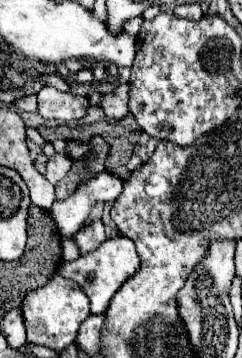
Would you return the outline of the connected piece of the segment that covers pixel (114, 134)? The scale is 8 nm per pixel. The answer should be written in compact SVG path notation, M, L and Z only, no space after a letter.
M128 114L118 122L96 122L90 126L74 126L74 128L64 126L58 130L58 136L76 142L88 142L92 136L102 136L110 144L106 170L126 180L126 176L130 176L126 164L134 152L134 146L138 144L140 132L142 132L140 126L132 118L132 114Z

